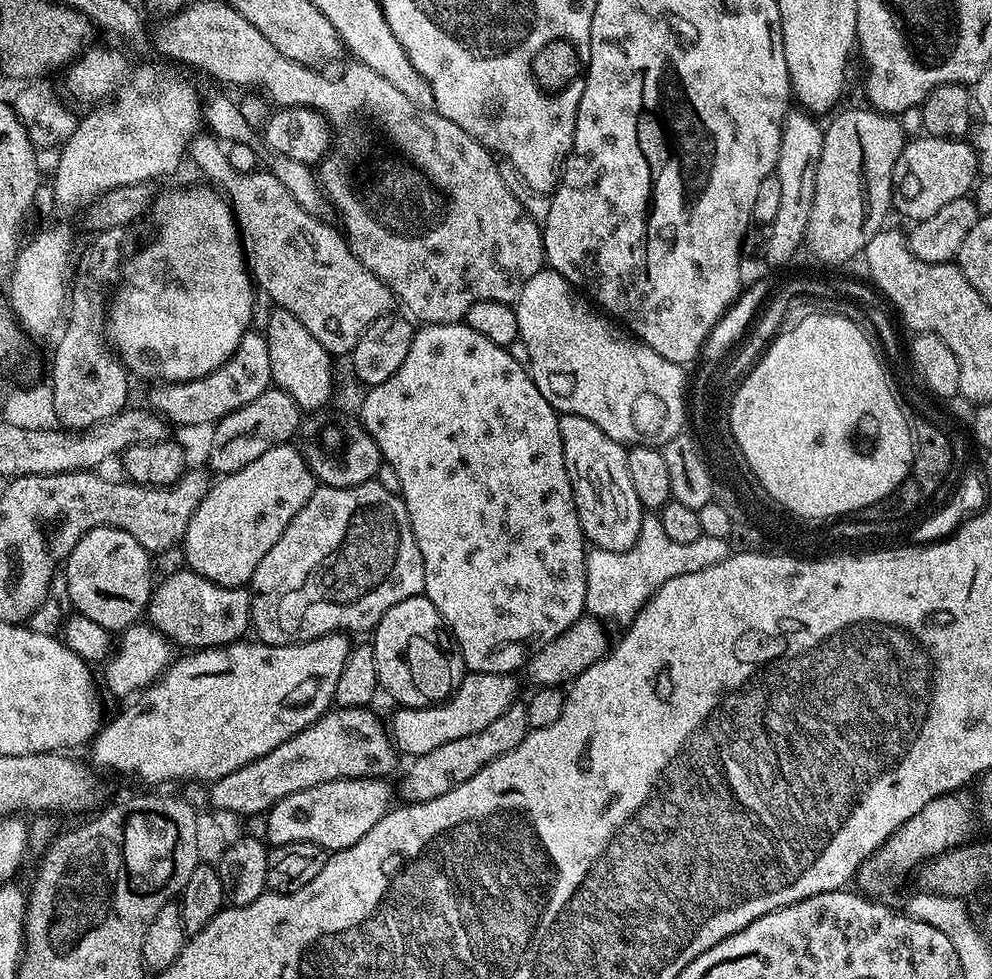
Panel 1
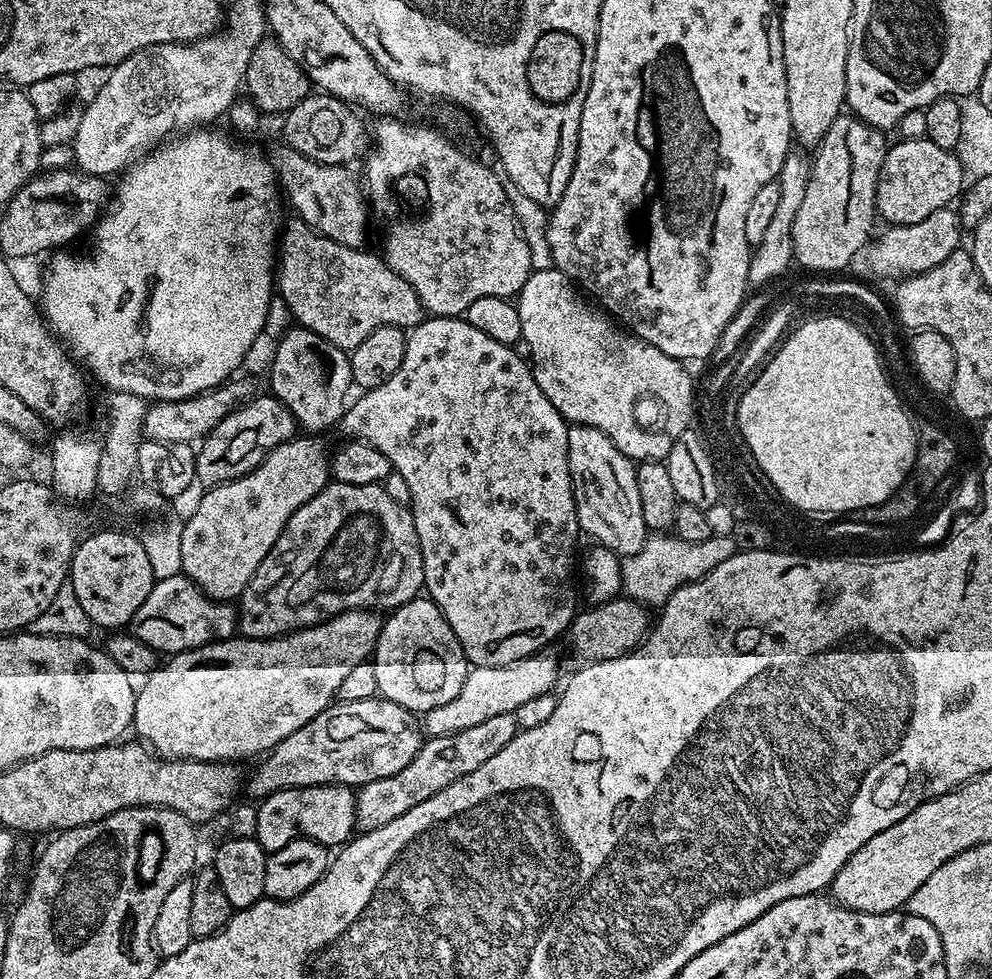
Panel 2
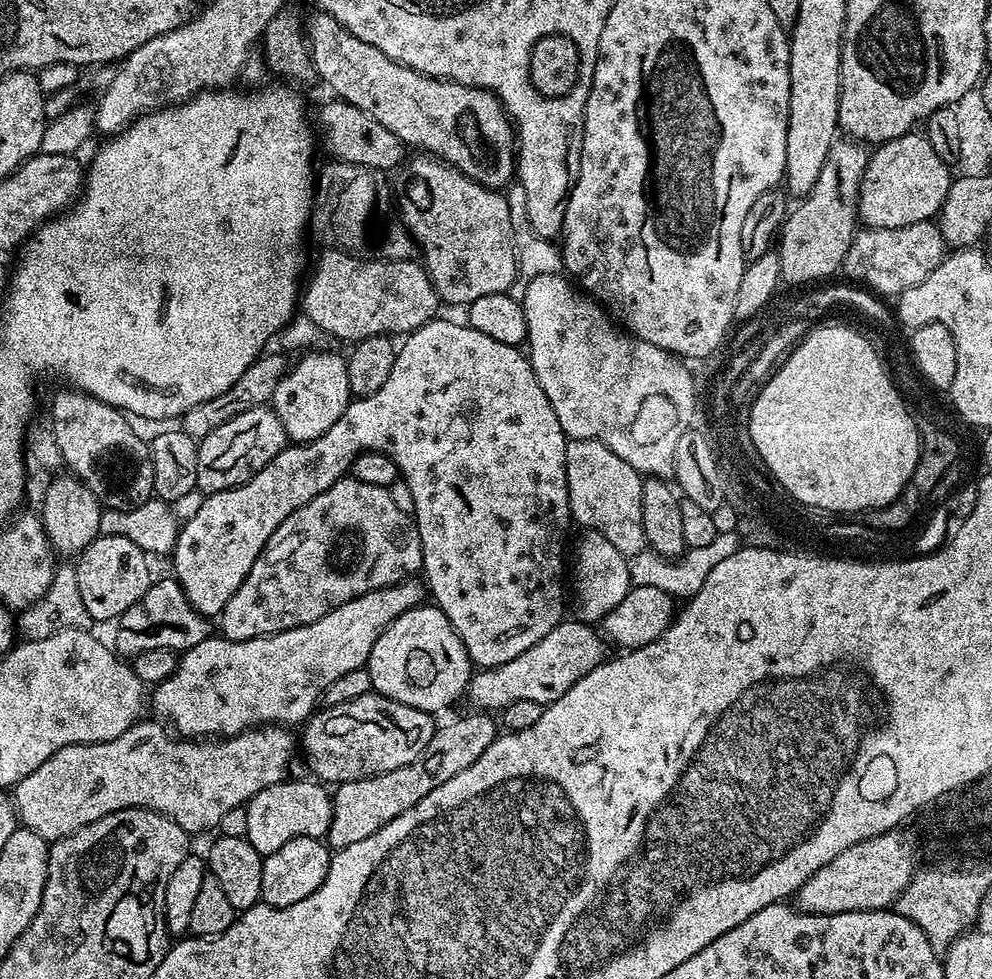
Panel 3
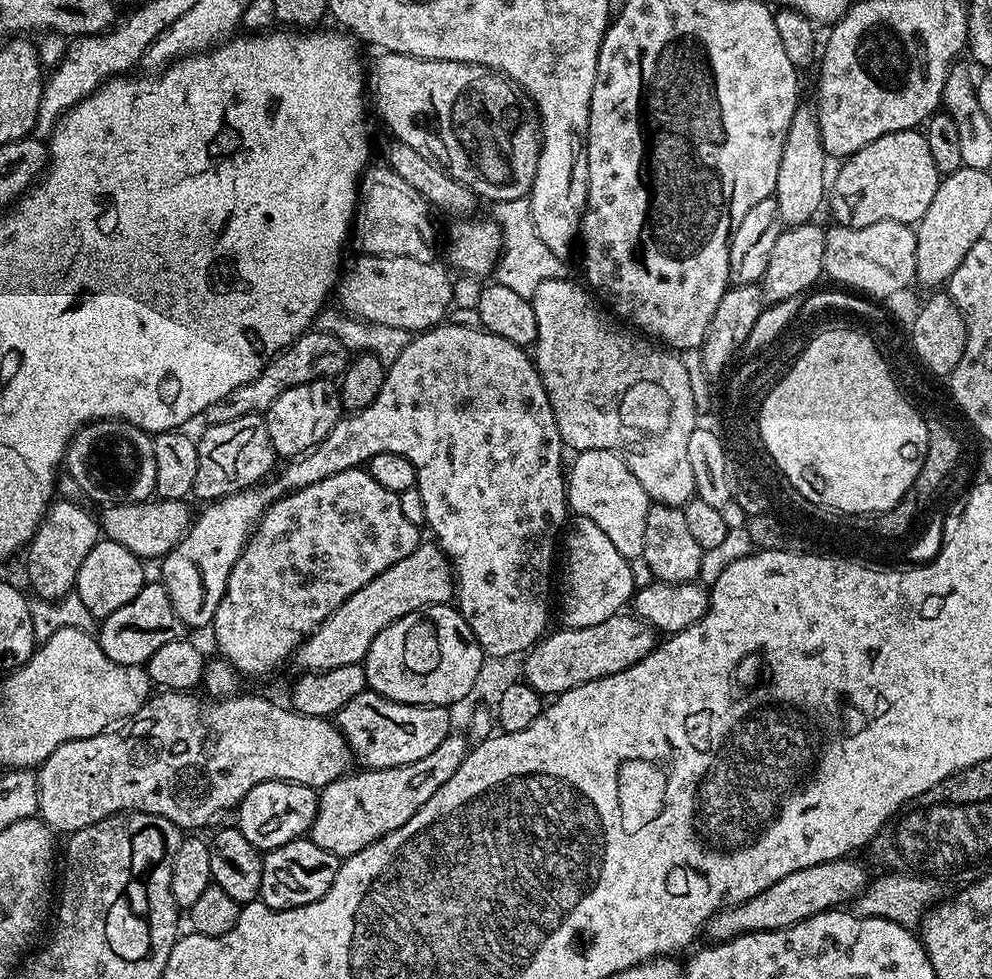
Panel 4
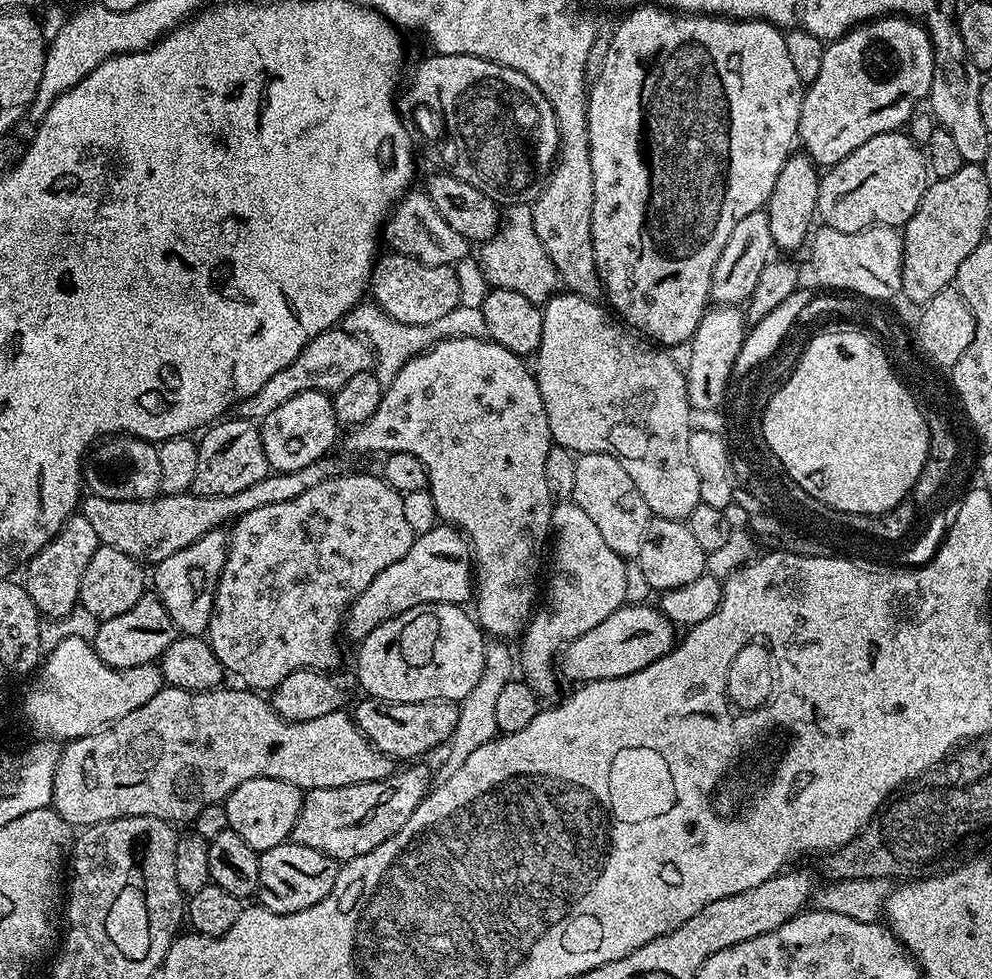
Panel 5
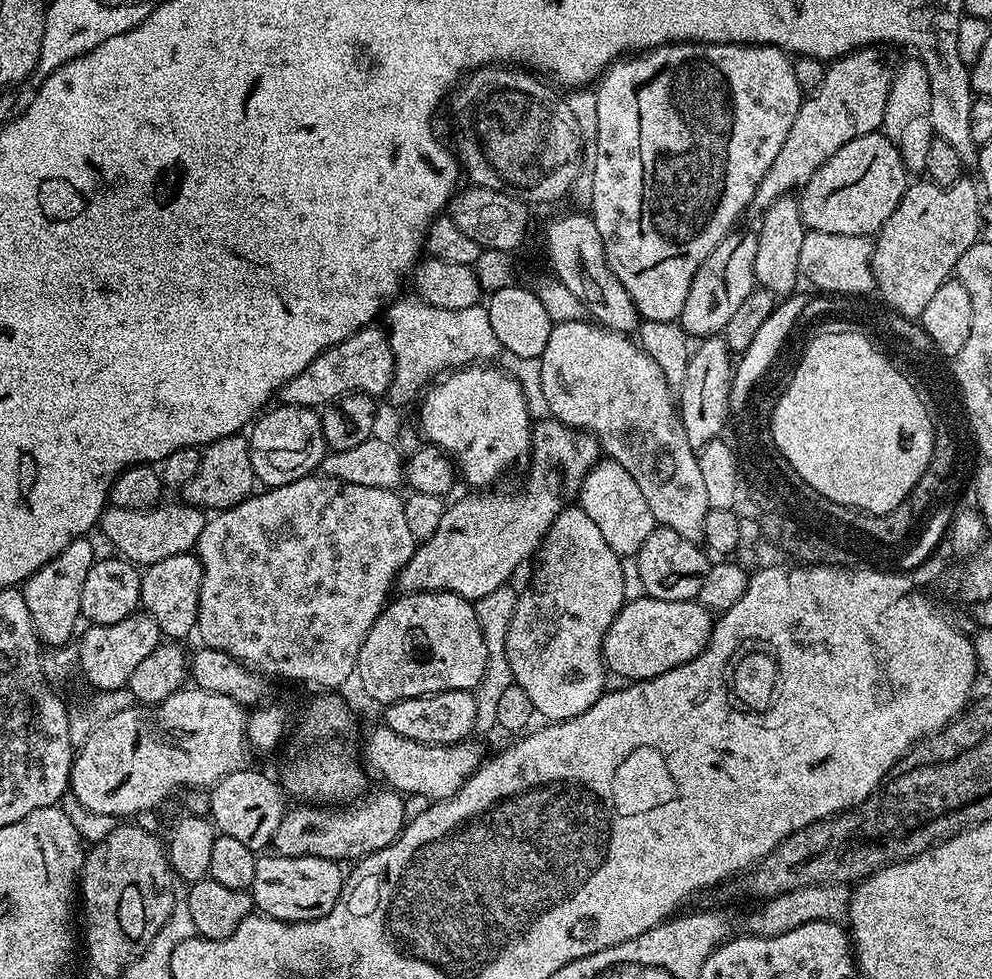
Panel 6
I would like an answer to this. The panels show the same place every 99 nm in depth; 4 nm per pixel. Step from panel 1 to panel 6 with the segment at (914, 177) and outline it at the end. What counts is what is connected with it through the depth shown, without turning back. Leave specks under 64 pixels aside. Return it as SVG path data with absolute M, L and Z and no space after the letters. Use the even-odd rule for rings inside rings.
M877 130L862 138L854 138L834 154L805 182L798 192L800 213L805 229L822 234L867 236L880 228L898 210L910 183L899 150L883 131Z

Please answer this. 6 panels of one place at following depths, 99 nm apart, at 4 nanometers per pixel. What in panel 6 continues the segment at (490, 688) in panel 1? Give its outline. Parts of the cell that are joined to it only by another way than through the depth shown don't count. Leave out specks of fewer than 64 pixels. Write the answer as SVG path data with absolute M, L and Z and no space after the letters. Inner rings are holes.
M644 595L637 600L629 600L610 622L610 630L606 630L600 653L604 655L604 667L609 673L621 676L621 681L653 680L658 674L666 674L666 670L674 670L674 666L682 666L690 662L707 646L712 637L714 616L709 609L696 600L659 600Z

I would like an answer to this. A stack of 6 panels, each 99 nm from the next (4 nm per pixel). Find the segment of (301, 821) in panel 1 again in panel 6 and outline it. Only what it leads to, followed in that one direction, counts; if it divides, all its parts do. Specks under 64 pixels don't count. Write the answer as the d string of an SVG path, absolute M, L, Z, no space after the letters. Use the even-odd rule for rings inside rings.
M251 767L240 772L226 774L226 778L218 781L211 789L212 808L210 819L218 829L219 835L238 838L250 850L259 853L271 845L274 832L282 822L286 811L286 793L279 783L276 784L264 772L252 772Z

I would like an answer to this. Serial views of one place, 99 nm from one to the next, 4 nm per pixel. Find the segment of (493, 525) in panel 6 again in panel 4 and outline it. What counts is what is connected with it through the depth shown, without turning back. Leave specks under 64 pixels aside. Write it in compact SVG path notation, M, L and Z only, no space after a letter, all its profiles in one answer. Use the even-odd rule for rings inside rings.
M422 542L413 552L406 554L406 558L394 562L394 566L382 570L382 574L378 574L378 578L366 582L366 586L362 586L362 590L350 594L350 598L346 598L346 602L342 602L342 606L338 606L338 610L334 610L334 614L326 617L318 626L318 630L314 630L300 646L294 657L295 663L300 663L304 672L325 672L338 666L359 664L370 650L374 638L379 632L386 630L386 626L398 622L398 618L406 618L406 614L421 612L423 608L428 608L432 604L449 603L453 596L452 561L448 559L448 555L442 551L439 544Z

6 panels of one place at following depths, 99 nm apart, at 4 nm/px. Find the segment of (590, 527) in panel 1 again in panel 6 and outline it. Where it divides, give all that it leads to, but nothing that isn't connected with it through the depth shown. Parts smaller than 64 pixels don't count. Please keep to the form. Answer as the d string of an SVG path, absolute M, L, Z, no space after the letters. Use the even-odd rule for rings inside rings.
M601 459L599 464L584 475L578 491L579 508L594 521L594 526L598 526L610 550L614 550L621 558L635 556L642 542L646 542L646 538L650 538L650 534L658 526L654 514L650 514L650 505L646 502L642 489L638 487L638 482L634 482L634 474L630 474L630 470L626 470L626 466L616 460Z

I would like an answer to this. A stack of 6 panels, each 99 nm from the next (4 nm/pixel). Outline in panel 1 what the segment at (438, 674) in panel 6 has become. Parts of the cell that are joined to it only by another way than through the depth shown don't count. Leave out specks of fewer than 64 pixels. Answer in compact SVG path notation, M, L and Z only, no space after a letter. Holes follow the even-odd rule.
M421 594L414 598L406 598L406 602L398 602L398 606L390 606L383 618L376 623L374 629L374 647L376 650L376 665L380 687L389 692L397 701L397 705L405 708L428 708L431 704L438 704L448 699L466 675L464 659L451 632L444 627L444 619L428 597Z

